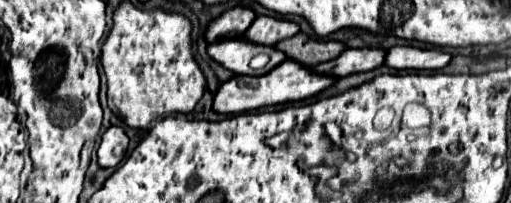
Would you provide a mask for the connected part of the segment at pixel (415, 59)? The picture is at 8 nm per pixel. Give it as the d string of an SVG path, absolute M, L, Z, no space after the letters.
M396 45L388 51L386 65L394 69L442 69L450 63L452 55L436 49L420 49L410 45Z

